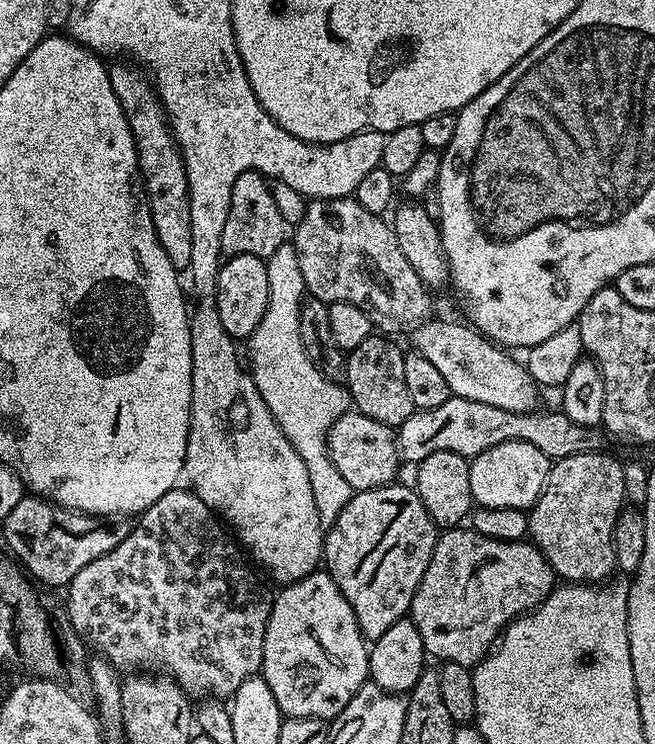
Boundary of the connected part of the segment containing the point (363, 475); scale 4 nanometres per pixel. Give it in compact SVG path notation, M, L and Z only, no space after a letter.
M349 410L341 414L328 435L328 453L334 466L338 466L338 474L350 482L353 493L365 492L371 488L385 488L397 479L396 471L402 467L400 451L396 449L396 432L382 422L374 422L374 418L366 418L366 414Z

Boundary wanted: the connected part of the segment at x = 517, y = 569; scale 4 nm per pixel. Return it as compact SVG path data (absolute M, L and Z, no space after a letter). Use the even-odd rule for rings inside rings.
M452 526L441 531L436 537L436 545L434 546L434 554L430 558L430 566L426 566L426 574L422 574L422 582L412 599L410 618L414 622L414 626L418 626L418 634L422 634L422 646L429 657L437 656L440 662L458 663L459 666L472 670L492 651L494 645L500 640L504 629L516 617L523 616L524 613L531 612L532 609L539 607L543 600L551 594L557 580L556 573L548 565L548 559L540 553L540 549L535 544L524 540L495 540L472 531L471 527L468 526Z

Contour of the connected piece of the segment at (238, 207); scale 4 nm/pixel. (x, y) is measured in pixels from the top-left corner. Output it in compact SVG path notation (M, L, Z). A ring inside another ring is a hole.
M255 170L238 174L238 182L234 182L234 194L230 194L230 214L222 230L223 255L230 257L250 254L267 258L286 242L284 231L286 225L282 214L278 212L272 184L261 172Z

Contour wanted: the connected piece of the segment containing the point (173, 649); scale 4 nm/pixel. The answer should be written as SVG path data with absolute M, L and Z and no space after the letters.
M177 486L171 488L166 494L162 494L162 498L158 498L158 502L154 502L154 506L146 509L139 520L137 525L134 524L129 529L126 538L118 546L114 546L114 550L110 550L110 554L102 554L102 558L94 558L94 562L90 562L90 566L82 566L82 570L78 570L78 574L74 574L74 578L66 586L69 618L67 621L89 649L97 648L100 651L97 653L120 669L121 673L144 674L149 670L159 670L161 673L171 676L176 681L176 685L182 691L187 692L189 697L231 698L238 690L238 686L242 686L242 682L246 682L246 678L261 675L264 666L262 646L266 638L266 626L270 618L273 597L270 592L268 596L263 582L256 577L257 569L246 559L241 545L233 539L220 517L206 506L206 502L202 502L202 498L198 498L195 492L187 487Z

